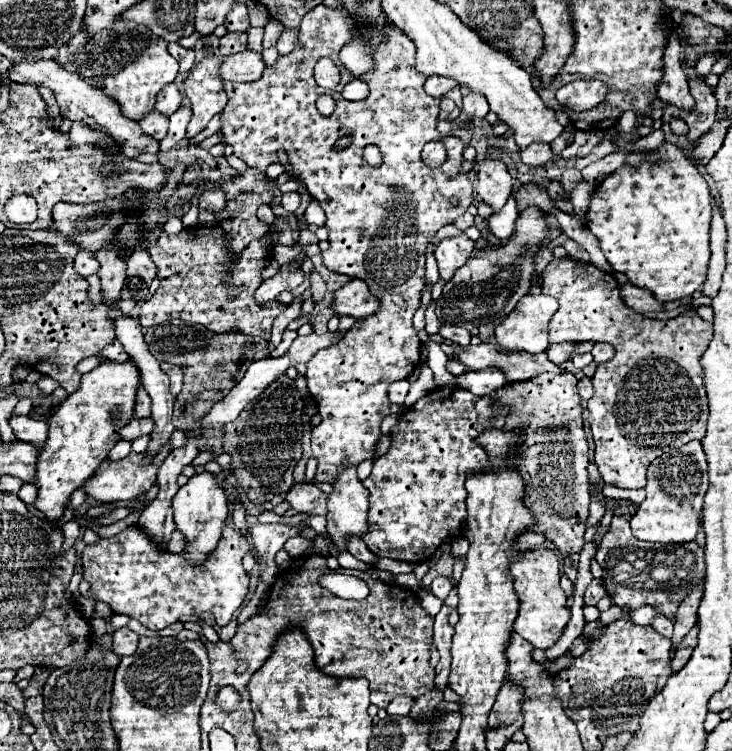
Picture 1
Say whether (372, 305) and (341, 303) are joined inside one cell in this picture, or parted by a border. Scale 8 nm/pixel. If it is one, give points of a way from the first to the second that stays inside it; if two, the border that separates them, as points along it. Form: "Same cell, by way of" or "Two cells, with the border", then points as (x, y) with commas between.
Same cell, by way of (355, 311)

